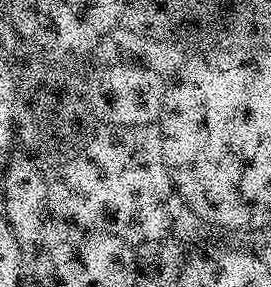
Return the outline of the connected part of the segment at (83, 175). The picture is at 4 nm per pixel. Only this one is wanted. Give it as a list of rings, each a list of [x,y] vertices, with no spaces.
[[[158,123],[148,125],[98,125],[91,130],[86,143],[77,153],[61,164],[49,180],[49,208],[57,218],[75,223],[86,231],[112,233],[126,243],[137,245],[146,241],[175,239],[182,245],[189,239],[198,239],[204,224],[180,197],[164,161],[164,137]]]

